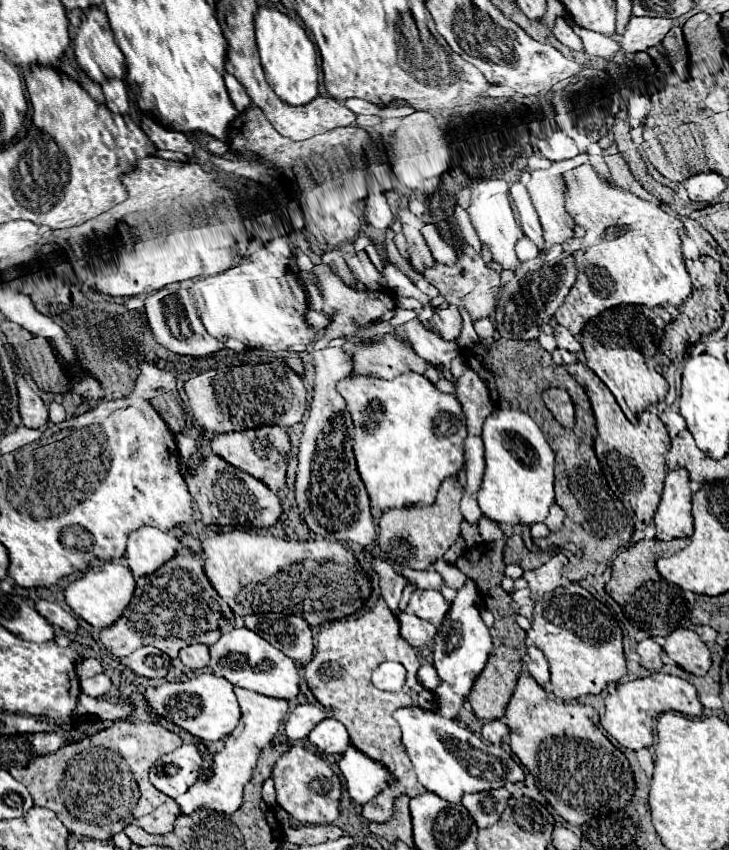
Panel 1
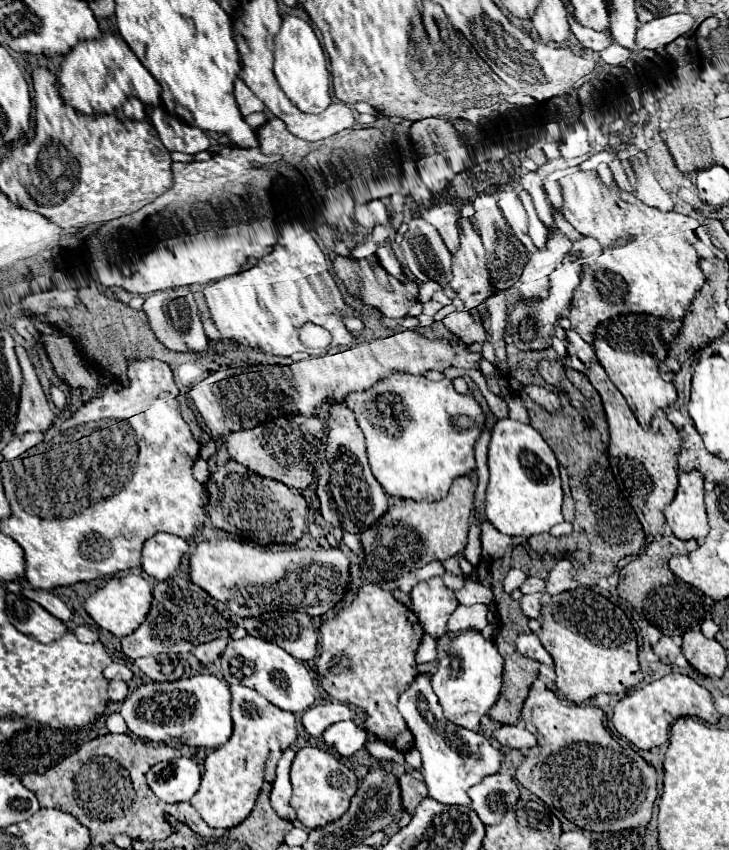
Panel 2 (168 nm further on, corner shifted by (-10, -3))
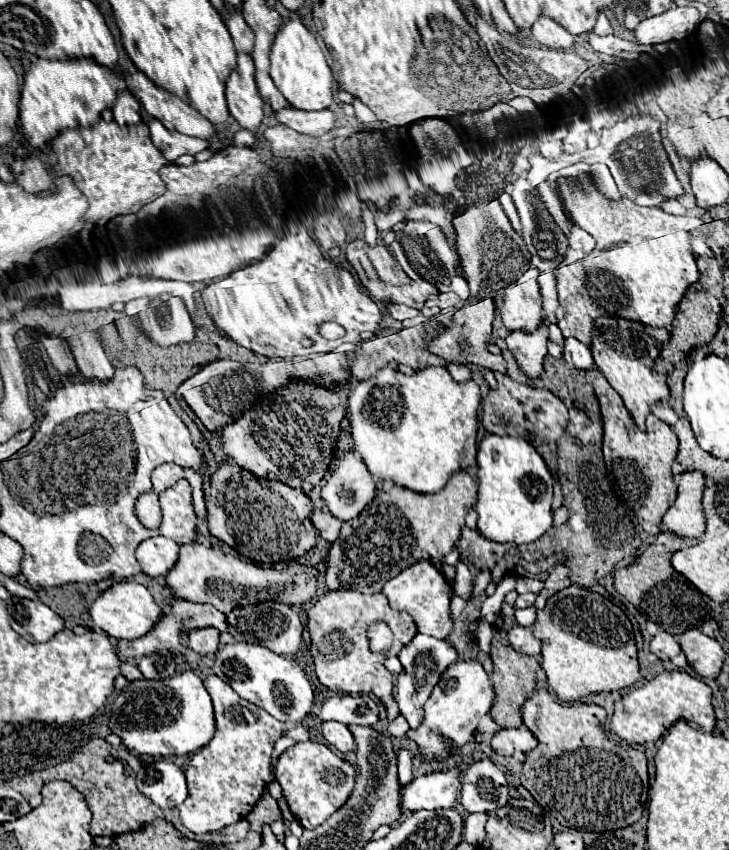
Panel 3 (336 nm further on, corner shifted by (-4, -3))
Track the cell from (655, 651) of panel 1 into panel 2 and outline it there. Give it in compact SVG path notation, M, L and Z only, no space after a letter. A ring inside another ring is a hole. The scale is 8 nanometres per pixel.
M662 636L662 638L658 640L658 644L654 646L654 652L660 656L660 660L662 660L664 664L674 664L676 656L680 654L680 648L672 642L670 636Z

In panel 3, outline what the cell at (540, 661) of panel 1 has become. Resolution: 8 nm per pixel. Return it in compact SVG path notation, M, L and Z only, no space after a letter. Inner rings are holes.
M514 626L508 632L508 640L512 644L514 650L518 650L520 654L528 654L540 660L540 640L534 636L532 628L524 628L524 626Z

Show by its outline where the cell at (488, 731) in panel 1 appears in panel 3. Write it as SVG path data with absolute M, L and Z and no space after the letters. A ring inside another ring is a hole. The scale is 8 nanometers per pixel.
M520 726L520 728L508 728L508 730L498 730L492 736L492 750L502 756L510 756L514 752L530 752L538 746L538 740L534 734Z

